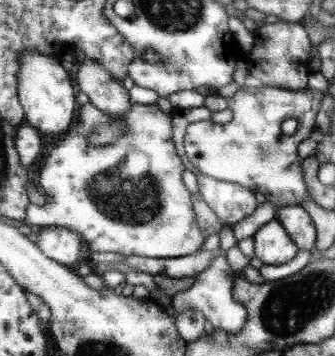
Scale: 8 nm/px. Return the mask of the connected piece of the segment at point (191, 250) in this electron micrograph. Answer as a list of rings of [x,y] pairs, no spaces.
[[[89,102],[82,105],[79,110],[78,122],[75,122],[74,126],[69,126],[69,129],[58,139],[58,142],[54,144],[46,158],[44,158],[44,164],[40,166],[40,174],[38,174],[38,186],[42,188],[44,192],[45,203],[42,206],[29,204],[29,208],[25,210],[24,227],[28,229],[38,229],[40,227],[62,227],[73,231],[82,236],[82,241],[86,243],[88,250],[93,252],[111,252],[119,253],[121,255],[130,256],[142,256],[145,258],[179,258],[180,256],[189,256],[195,254],[201,248],[205,236],[198,231],[197,220],[194,217],[194,211],[190,204],[190,192],[184,186],[182,186],[182,180],[180,180],[180,172],[184,170],[185,164],[181,161],[180,155],[176,151],[176,146],[172,139],[172,113],[164,113],[158,109],[158,105],[154,104],[132,104],[130,108],[121,114],[121,120],[126,123],[126,132],[119,136],[114,142],[107,144],[106,146],[95,146],[92,148],[87,143],[87,136],[89,132],[95,127],[94,124],[98,122],[107,121],[112,119],[112,116],[104,114],[95,109]]]

